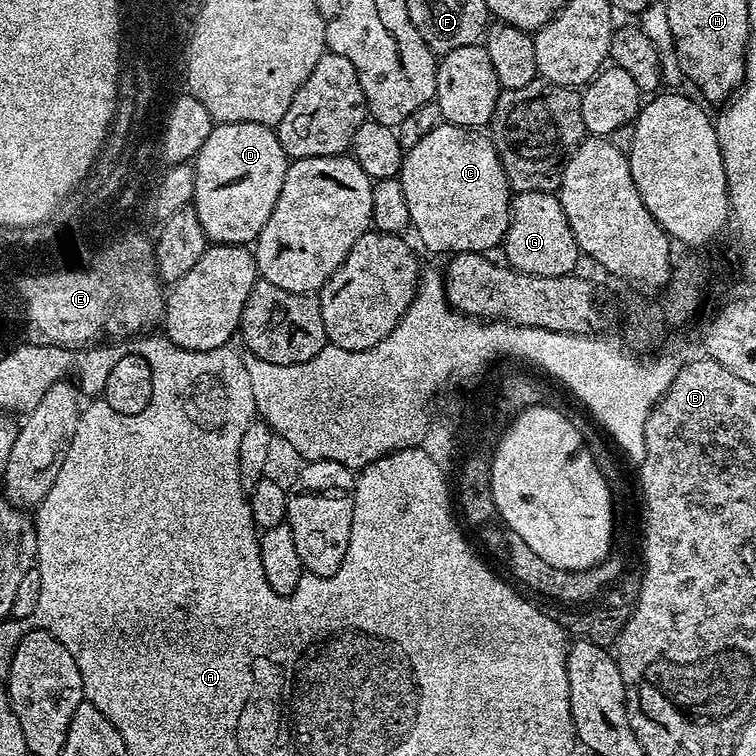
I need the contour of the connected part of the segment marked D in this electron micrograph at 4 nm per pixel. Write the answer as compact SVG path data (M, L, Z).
M250 122L216 124L210 138L206 138L200 153L194 157L196 184L192 188L191 203L207 239L218 244L251 245L274 210L289 163L290 158L282 150L275 131L269 125Z

